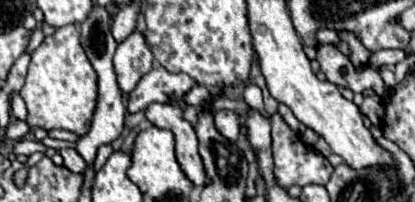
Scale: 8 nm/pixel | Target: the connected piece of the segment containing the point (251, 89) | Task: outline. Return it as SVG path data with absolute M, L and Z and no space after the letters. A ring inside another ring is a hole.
M247 84L243 88L243 96L245 102L254 109L257 109L260 113L263 113L267 118L270 115L264 109L264 102L261 89L254 84Z

